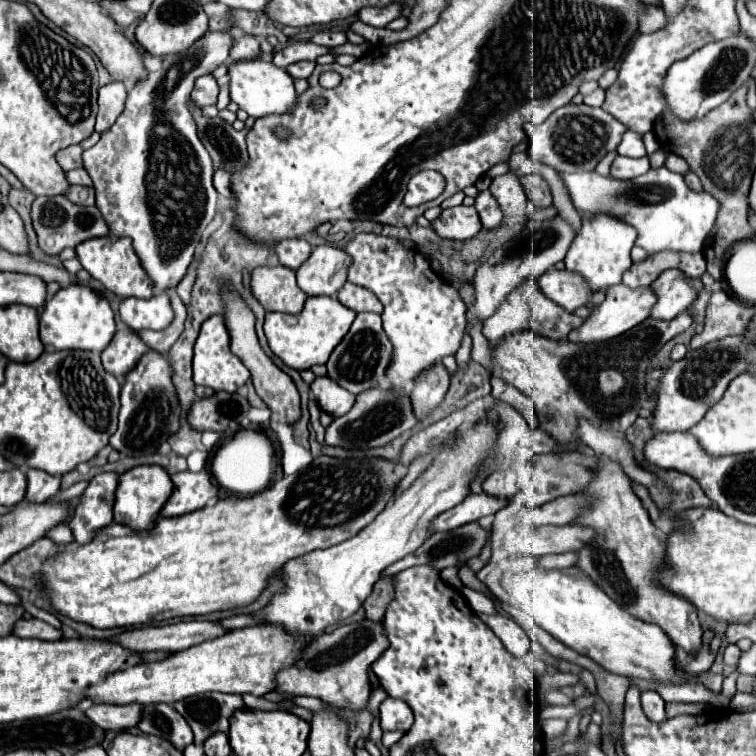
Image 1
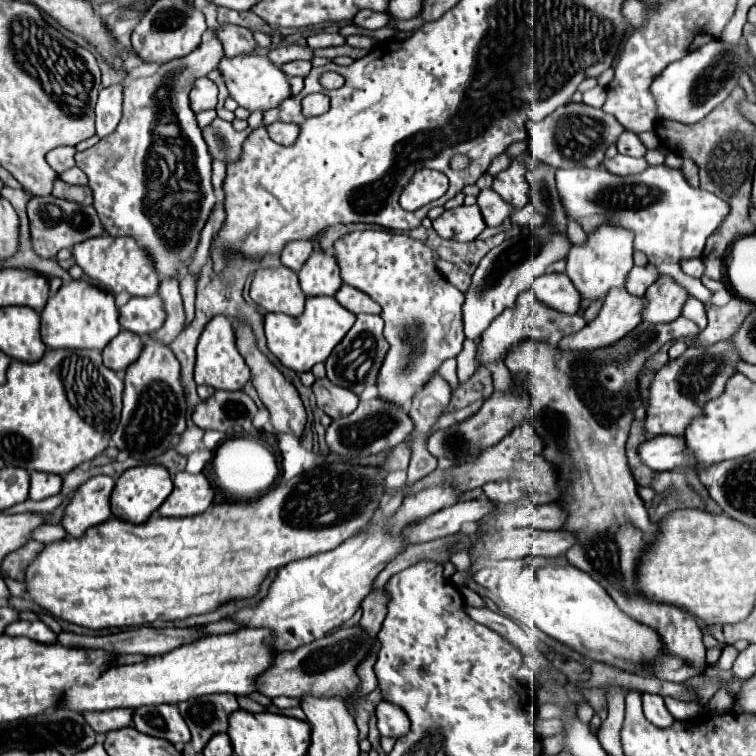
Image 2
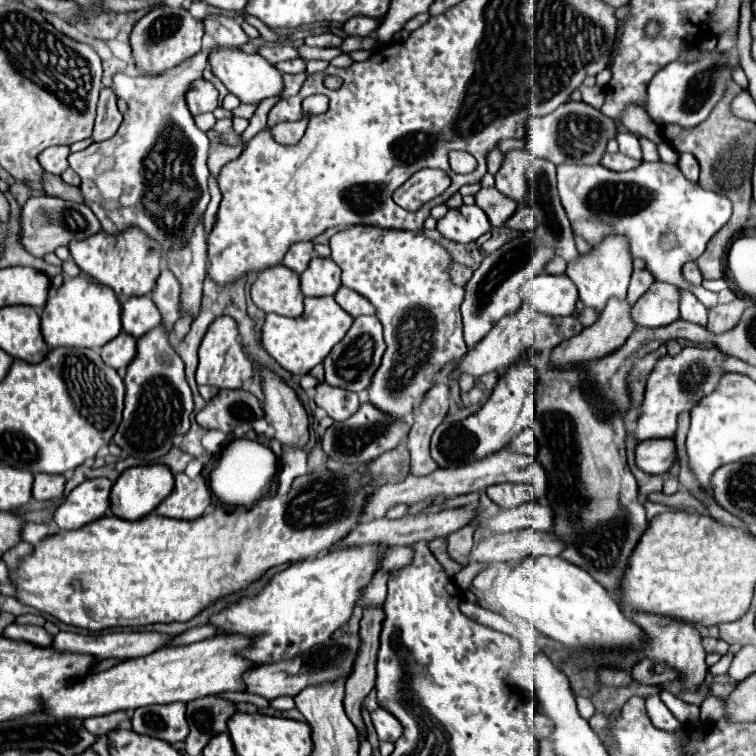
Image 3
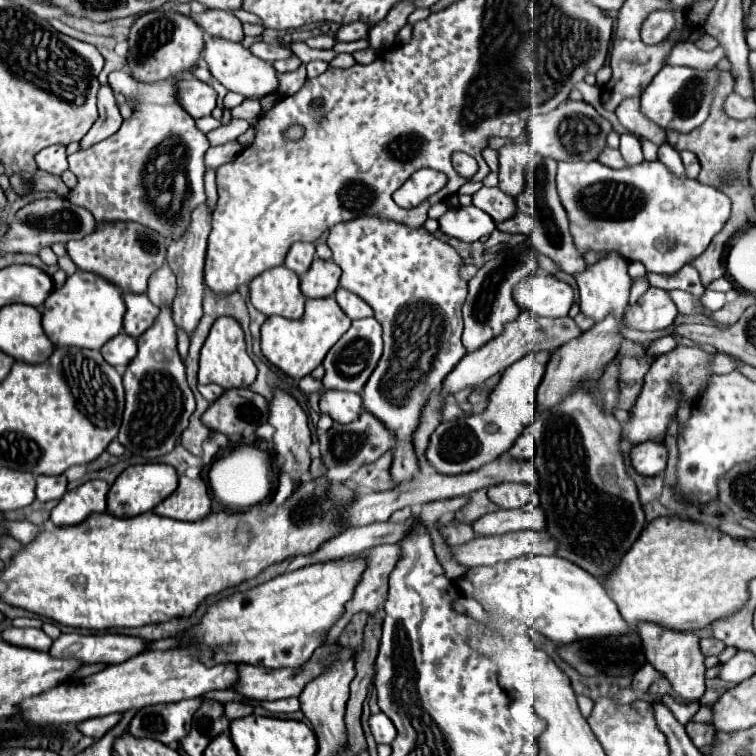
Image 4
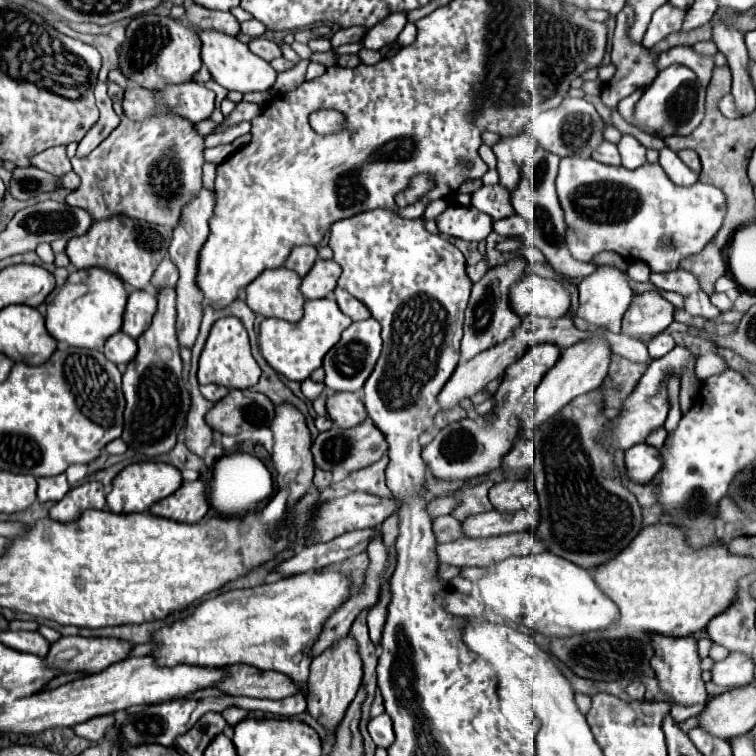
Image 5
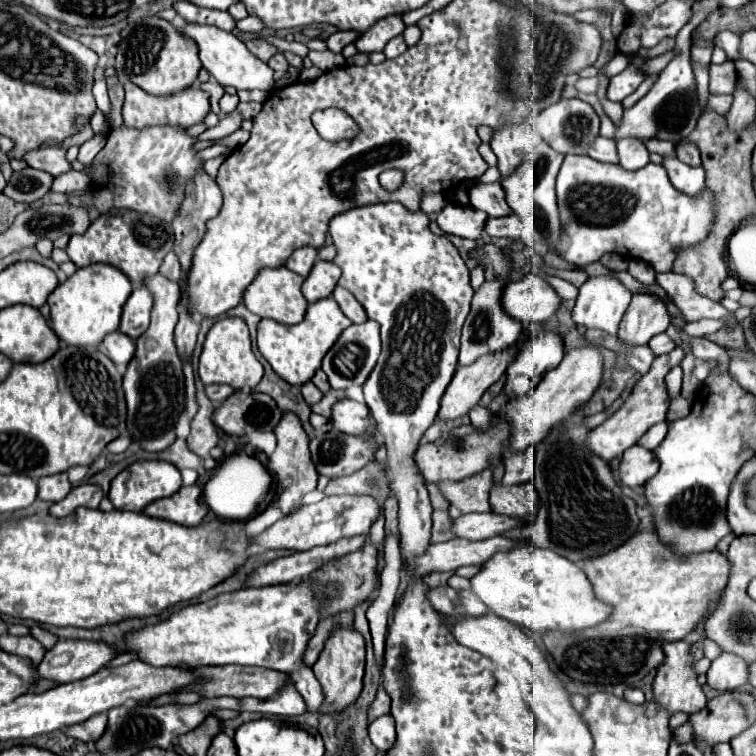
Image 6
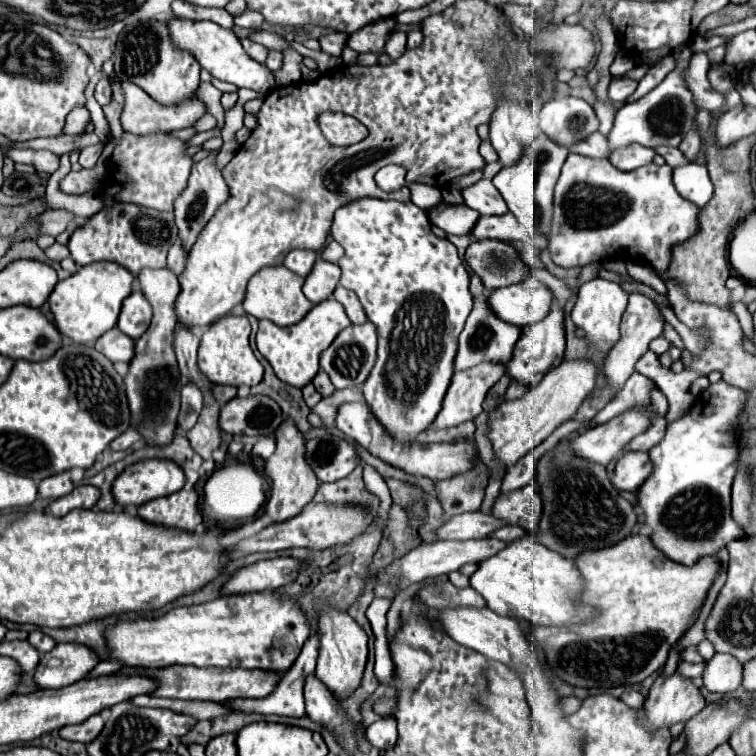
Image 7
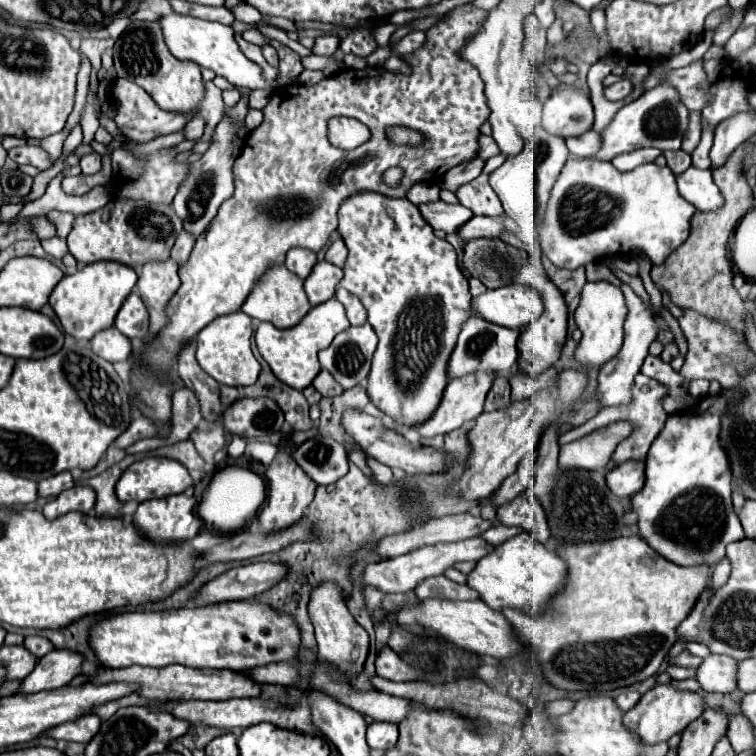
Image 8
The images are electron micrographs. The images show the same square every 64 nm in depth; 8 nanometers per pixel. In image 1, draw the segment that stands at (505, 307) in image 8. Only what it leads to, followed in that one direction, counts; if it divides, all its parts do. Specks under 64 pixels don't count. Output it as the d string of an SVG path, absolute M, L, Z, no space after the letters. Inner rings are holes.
M566 270L546 272L544 276L538 278L538 286L546 298L550 298L554 304L562 306L568 312L574 312L576 308L584 306L592 296L584 280Z

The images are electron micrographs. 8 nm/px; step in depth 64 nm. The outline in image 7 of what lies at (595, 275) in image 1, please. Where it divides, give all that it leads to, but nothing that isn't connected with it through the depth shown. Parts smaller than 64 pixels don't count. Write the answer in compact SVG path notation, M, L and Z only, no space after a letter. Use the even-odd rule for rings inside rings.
M596 278L596 280L584 282L580 286L578 300L572 310L572 320L578 328L582 328L586 332L588 346L594 348L594 352L606 354L606 352L610 352L610 348L616 346L616 342L620 340L620 318L626 310L626 304L628 304L628 294L616 282Z

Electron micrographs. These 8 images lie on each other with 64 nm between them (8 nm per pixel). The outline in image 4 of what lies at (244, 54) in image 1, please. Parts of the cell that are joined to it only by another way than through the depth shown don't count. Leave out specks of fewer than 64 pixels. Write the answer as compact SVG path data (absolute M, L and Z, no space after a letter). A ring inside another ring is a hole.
M204 10L200 14L190 14L190 18L204 30L208 36L220 36L232 42L240 42L244 38L242 22L224 10Z

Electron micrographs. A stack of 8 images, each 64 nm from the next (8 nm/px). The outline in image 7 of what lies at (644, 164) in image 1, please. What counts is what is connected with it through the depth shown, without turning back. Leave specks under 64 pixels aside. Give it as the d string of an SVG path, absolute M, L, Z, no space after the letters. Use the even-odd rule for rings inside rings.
M594 132L592 136L572 144L570 152L580 156L590 156L590 158L608 158L608 140L600 132Z

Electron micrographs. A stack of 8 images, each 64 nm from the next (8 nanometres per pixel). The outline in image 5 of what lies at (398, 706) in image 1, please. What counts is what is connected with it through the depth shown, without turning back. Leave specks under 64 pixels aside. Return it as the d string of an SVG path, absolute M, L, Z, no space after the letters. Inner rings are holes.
M380 714L368 722L368 732L378 748L390 748L394 742L394 730L392 730L392 718L388 714Z

